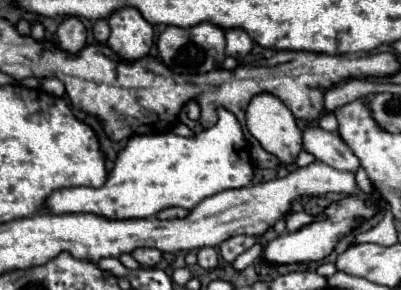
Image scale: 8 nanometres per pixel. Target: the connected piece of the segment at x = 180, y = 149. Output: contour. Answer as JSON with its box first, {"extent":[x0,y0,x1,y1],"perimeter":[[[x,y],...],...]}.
{"extent":[44,108,252,220],"perimeter":[[[220,108],[218,122],[196,134],[194,138],[184,138],[174,132],[166,134],[144,134],[144,136],[132,136],[128,144],[118,152],[114,170],[108,172],[106,184],[100,188],[62,188],[48,196],[44,208],[50,214],[96,214],[108,220],[132,220],[132,218],[152,218],[160,210],[170,206],[180,206],[186,210],[192,210],[196,204],[200,204],[204,198],[214,196],[228,188],[242,188],[250,184],[252,178],[252,160],[246,146],[246,140],[242,136],[242,128],[228,110]]]}

